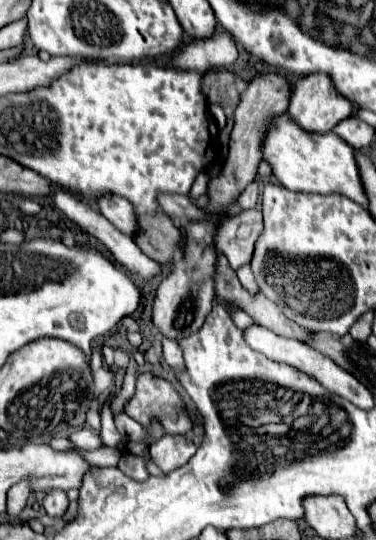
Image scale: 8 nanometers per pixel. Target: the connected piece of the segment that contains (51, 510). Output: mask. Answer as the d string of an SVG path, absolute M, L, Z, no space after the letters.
M59 490L49 492L43 500L43 508L45 508L47 516L51 516L51 518L61 518L67 512L67 506L69 506L67 494L59 492Z

